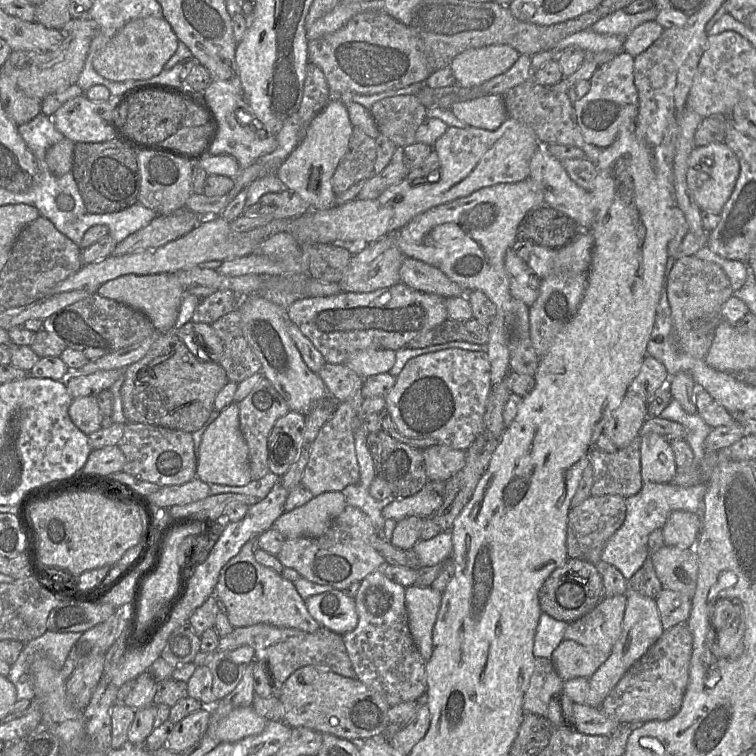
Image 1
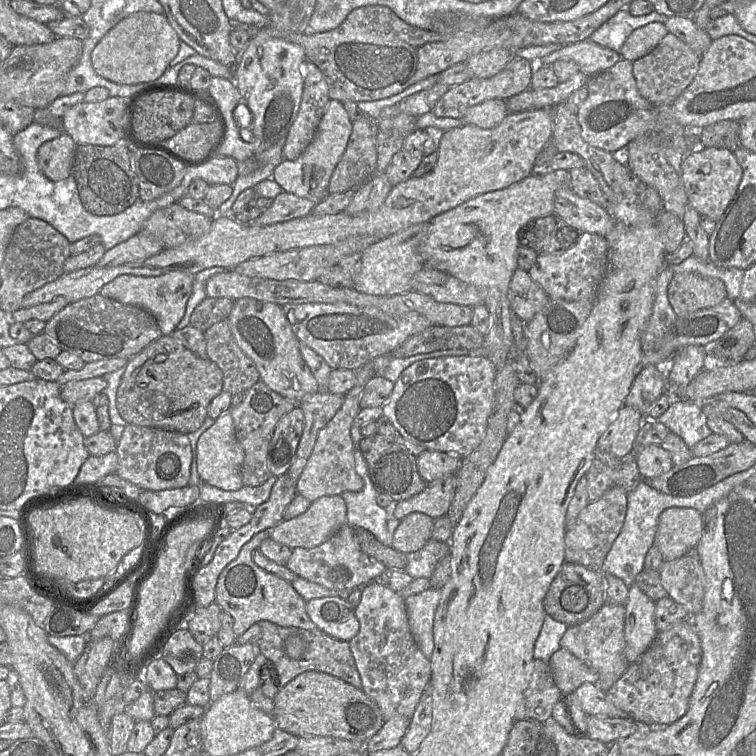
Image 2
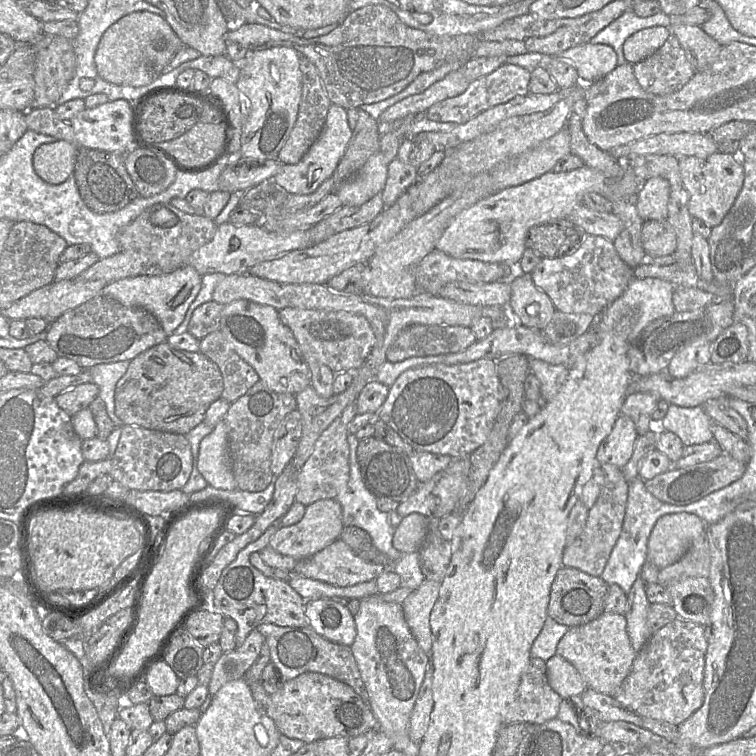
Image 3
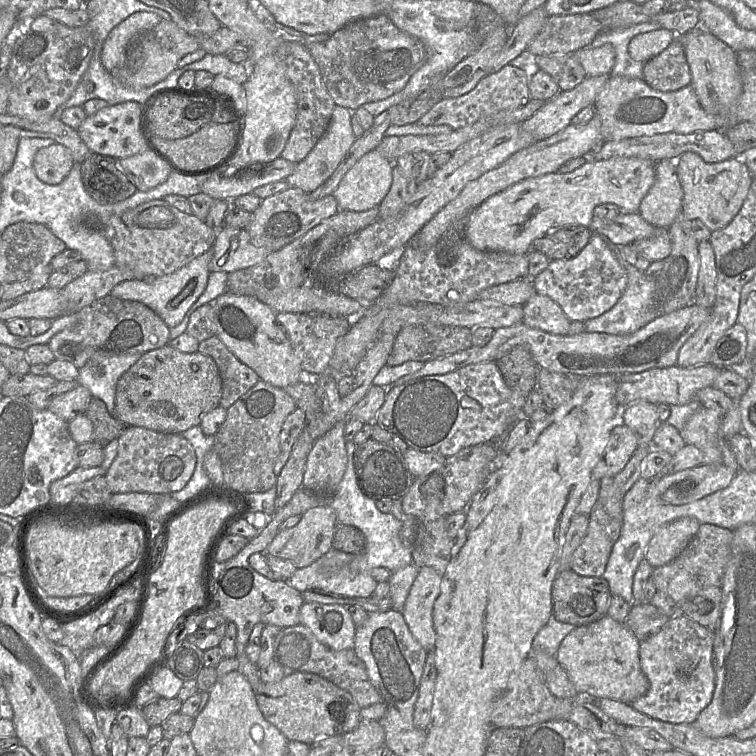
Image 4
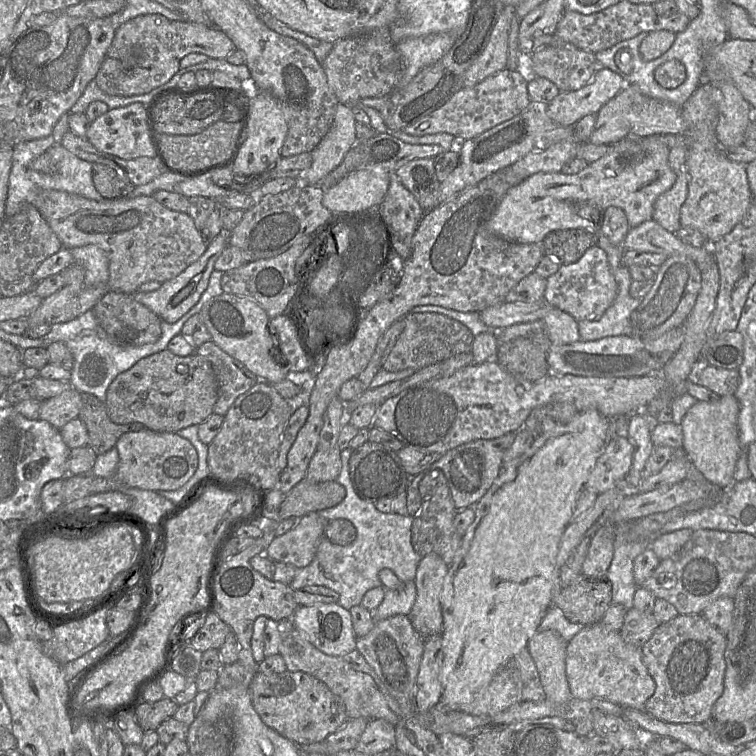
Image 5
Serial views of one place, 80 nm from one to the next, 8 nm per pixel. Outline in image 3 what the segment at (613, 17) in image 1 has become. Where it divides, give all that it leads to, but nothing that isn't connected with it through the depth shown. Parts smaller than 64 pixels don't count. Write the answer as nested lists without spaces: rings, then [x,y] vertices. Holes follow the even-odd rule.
[[[627,9],[598,32],[590,42],[611,46],[617,55],[617,65],[622,65],[627,63],[623,53],[623,44],[630,35],[645,28],[653,26],[670,27],[670,25],[670,17],[662,11],[652,16],[640,17],[632,10]]]

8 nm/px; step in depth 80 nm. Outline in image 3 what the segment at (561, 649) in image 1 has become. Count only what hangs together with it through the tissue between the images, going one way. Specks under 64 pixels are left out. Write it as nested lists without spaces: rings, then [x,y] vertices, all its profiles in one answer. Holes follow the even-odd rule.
[[[558,654],[546,662],[546,674],[551,688],[563,699],[580,696],[588,688],[577,669]]]

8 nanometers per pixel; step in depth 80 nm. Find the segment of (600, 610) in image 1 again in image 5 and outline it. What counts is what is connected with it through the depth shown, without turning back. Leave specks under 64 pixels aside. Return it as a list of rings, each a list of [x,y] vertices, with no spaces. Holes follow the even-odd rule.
[[[600,623],[583,627],[566,648],[566,676],[576,699],[602,699],[622,708],[643,711],[655,692],[655,682],[642,661],[642,650],[626,643],[620,632],[609,631]]]

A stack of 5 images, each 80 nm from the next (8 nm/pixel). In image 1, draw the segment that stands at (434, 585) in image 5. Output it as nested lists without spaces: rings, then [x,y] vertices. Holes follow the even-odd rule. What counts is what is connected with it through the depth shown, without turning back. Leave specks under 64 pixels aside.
[[[411,585],[405,588],[405,605],[411,636],[421,656],[428,661],[433,652],[433,629],[442,593],[432,587]]]

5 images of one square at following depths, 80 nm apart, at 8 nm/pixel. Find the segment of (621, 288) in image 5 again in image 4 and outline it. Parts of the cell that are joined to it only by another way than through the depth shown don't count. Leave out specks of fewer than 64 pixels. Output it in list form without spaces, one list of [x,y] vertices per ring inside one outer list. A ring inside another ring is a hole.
[[[603,236],[603,238],[617,258],[618,262],[624,268],[628,278],[627,285],[616,305],[600,316],[584,322],[584,331],[619,336],[630,335],[657,318],[655,302],[656,279],[649,277],[645,272],[639,271],[637,268],[628,263],[624,258],[620,247],[612,243],[607,237]]]

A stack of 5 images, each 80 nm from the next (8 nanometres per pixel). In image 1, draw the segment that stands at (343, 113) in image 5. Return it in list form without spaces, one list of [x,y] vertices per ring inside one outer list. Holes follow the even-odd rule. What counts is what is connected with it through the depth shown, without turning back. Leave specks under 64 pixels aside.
[[[333,97],[313,119],[301,142],[276,170],[275,175],[285,189],[299,195],[308,203],[310,210],[326,210],[336,205],[331,181],[338,163],[347,151],[352,131],[346,105],[339,97]]]

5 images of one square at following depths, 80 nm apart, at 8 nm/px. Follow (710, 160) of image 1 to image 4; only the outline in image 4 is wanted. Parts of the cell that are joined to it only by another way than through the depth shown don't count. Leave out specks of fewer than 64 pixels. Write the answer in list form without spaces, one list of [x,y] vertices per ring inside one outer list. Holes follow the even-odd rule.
[[[685,152],[676,159],[676,169],[684,192],[682,215],[690,222],[700,220],[711,232],[726,227],[735,218],[753,180],[747,165],[739,156],[708,163],[694,152]]]

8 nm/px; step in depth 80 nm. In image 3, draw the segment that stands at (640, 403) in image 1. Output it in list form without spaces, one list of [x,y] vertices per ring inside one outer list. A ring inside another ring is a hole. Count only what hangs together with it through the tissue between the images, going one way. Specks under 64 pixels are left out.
[[[620,414],[611,433],[598,448],[598,465],[608,463],[623,469],[633,454],[637,437],[638,433],[633,420]]]

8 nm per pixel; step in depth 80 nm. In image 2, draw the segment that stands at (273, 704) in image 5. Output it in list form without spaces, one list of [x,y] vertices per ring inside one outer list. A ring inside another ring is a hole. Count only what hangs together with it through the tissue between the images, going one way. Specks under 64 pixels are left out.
[[[306,671],[281,687],[271,715],[277,728],[297,737],[329,736],[366,743],[383,726],[378,705],[363,691],[319,671]]]

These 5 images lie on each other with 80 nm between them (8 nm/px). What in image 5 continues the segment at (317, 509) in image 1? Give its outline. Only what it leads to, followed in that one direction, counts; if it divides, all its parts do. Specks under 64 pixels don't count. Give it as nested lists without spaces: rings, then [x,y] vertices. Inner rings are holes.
[[[318,512],[308,513],[291,530],[275,537],[265,555],[273,562],[292,564],[297,568],[306,567],[316,555],[324,536],[324,526],[325,520]]]

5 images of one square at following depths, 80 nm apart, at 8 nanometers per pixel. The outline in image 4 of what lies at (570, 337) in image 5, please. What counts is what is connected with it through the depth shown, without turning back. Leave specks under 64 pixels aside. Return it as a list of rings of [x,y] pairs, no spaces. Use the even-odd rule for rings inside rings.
[[[534,293],[522,305],[522,323],[555,335],[569,335],[570,320],[548,296]]]

